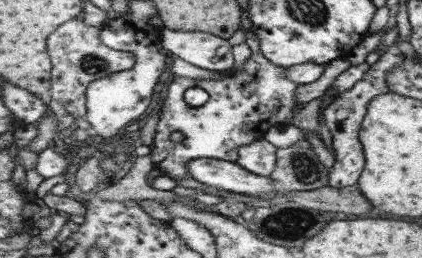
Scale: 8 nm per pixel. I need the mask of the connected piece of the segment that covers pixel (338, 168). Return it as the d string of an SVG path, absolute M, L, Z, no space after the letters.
M395 41L390 47L386 48L379 59L374 64L369 65L362 78L352 85L352 88L345 90L338 97L334 97L332 102L324 109L324 122L330 132L330 144L333 149L333 165L327 174L327 185L332 188L340 188L340 186L350 186L358 180L358 174L364 166L364 158L362 158L362 148L358 142L358 130L362 122L363 114L366 110L368 101L378 94L388 93L385 76L392 67L397 67L398 63L404 60L404 55L396 47Z

